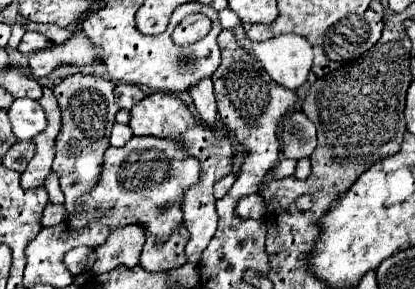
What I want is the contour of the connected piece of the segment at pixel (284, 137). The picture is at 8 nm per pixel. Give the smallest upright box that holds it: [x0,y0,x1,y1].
[280,110,316,160]

